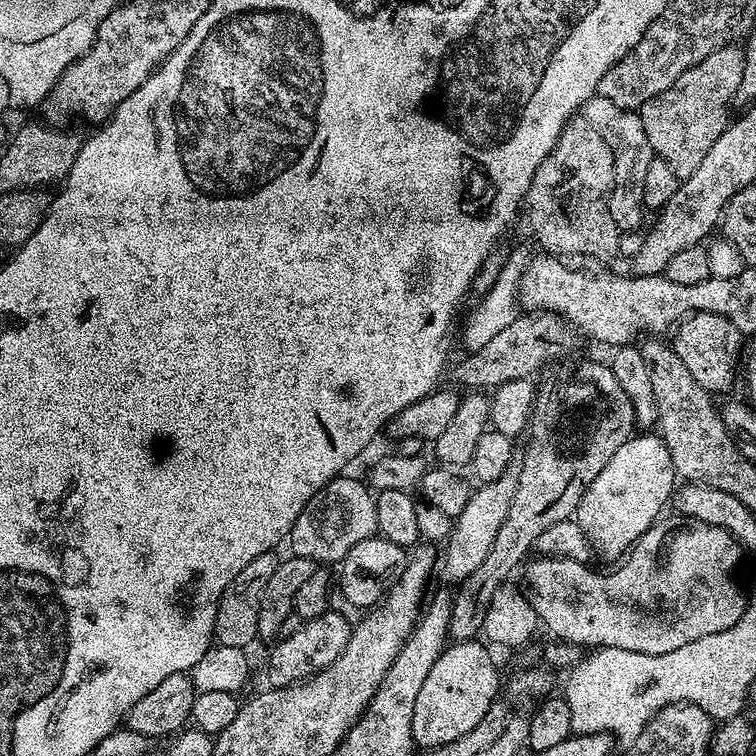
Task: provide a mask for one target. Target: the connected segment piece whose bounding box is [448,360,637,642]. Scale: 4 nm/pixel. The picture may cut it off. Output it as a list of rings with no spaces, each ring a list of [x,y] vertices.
[[[588,360],[580,364],[565,380],[552,380],[549,384],[540,384],[536,390],[536,400],[532,404],[532,418],[526,429],[528,445],[524,448],[524,457],[518,460],[518,490],[514,490],[514,502],[510,502],[510,510],[506,514],[506,522],[498,530],[498,538],[494,538],[494,546],[490,546],[490,554],[474,574],[461,580],[452,596],[452,613],[450,614],[449,637],[453,641],[477,639],[484,631],[486,610],[490,610],[490,601],[494,599],[494,590],[498,586],[509,583],[512,571],[525,563],[524,555],[533,551],[538,537],[549,526],[555,526],[563,520],[575,517],[576,508],[580,504],[582,494],[602,474],[602,466],[614,458],[618,446],[622,446],[634,435],[637,425],[634,418],[634,406],[630,406],[630,398],[626,398],[626,390],[622,390],[622,382],[614,378],[611,367],[607,363],[595,364]]]

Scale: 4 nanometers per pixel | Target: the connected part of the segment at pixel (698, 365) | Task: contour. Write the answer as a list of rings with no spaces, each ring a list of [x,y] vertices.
[[[693,312],[680,321],[675,332],[676,337],[671,337],[670,340],[672,349],[676,351],[678,358],[682,358],[686,370],[690,370],[702,390],[719,394],[730,391],[736,380],[738,384],[738,369],[742,364],[746,343],[744,344],[745,337],[738,330],[738,326],[734,326],[734,322],[718,314]]]

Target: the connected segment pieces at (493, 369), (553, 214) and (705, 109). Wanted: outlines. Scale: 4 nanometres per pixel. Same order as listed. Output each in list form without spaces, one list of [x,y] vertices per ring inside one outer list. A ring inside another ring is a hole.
[[[552,312],[521,313],[501,333],[497,333],[497,336],[493,337],[491,341],[486,342],[482,349],[467,353],[465,355],[466,358],[460,361],[456,367],[453,365],[448,372],[449,381],[452,380],[460,388],[466,386],[465,389],[468,390],[484,390],[487,389],[486,386],[497,388],[508,381],[529,379],[548,362],[562,355],[571,346],[572,336],[574,337],[574,334],[567,321],[564,321],[560,316],[556,316]]]
[[[577,114],[566,122],[554,150],[538,166],[534,178],[530,182],[530,190],[523,205],[523,215],[528,215],[528,224],[541,244],[543,251],[549,256],[593,256],[596,260],[608,260],[618,253],[620,229],[616,227],[610,214],[608,199],[614,186],[614,154],[610,154],[610,146],[602,142],[602,134],[586,122],[583,114]]]
[[[728,44],[724,48],[714,50],[706,58],[702,58],[702,62],[698,62],[693,68],[686,70],[686,74],[682,74],[678,78],[678,82],[674,82],[674,86],[670,86],[662,94],[650,98],[650,102],[646,102],[638,109],[642,118],[642,130],[646,130],[646,138],[652,147],[653,157],[666,162],[666,166],[670,166],[670,170],[674,170],[674,174],[680,181],[690,178],[690,174],[694,174],[694,170],[698,170],[698,165],[702,163],[702,158],[706,158],[710,146],[714,146],[714,142],[718,142],[722,130],[730,123],[728,107],[733,107],[738,94],[738,85],[742,82],[743,69],[743,47]]]

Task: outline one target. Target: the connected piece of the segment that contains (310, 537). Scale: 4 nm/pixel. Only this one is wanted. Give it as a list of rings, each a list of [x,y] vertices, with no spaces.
[[[348,475],[335,476],[322,491],[314,494],[314,498],[310,498],[310,502],[306,502],[302,514],[298,514],[294,526],[290,526],[286,537],[286,545],[288,544],[289,548],[287,551],[291,555],[298,558],[310,558],[320,566],[328,566],[324,564],[332,563],[335,565],[343,560],[346,554],[350,554],[350,550],[354,546],[358,546],[358,542],[366,542],[366,538],[377,535],[378,518],[376,517],[376,497],[373,489],[369,488],[363,479],[355,480],[354,477]]]

